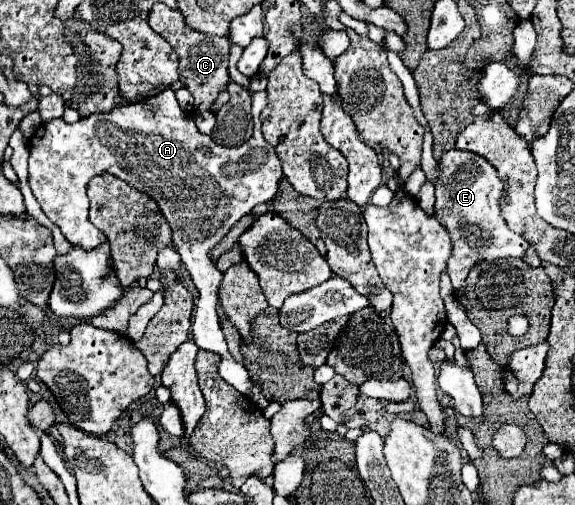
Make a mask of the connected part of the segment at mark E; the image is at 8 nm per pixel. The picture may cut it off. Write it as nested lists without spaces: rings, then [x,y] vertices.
[[[453,148],[441,156],[439,168],[441,178],[435,186],[435,216],[447,226],[455,242],[447,272],[453,288],[459,290],[475,264],[493,262],[497,258],[523,258],[529,242],[507,228],[507,222],[501,216],[501,198],[505,192],[503,180],[487,158]]]

